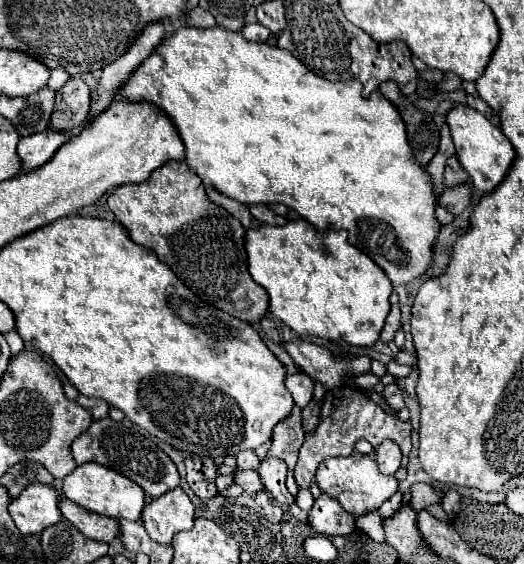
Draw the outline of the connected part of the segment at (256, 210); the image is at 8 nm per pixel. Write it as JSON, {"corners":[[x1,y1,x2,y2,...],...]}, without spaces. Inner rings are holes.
{"corners":[[252,204,252,206,248,206,248,208,250,208,250,214,252,214,256,220,260,220,260,222,276,224,276,226,284,224,284,218,278,216,276,212,272,212,266,204]]}

